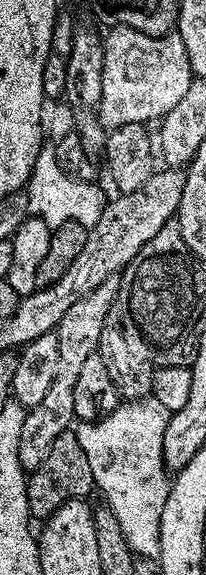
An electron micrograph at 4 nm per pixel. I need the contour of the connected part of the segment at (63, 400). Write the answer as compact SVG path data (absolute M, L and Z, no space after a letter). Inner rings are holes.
M116 274L107 277L97 289L75 301L57 323L55 328L58 347L57 372L53 384L47 389L46 397L39 404L28 408L23 421L17 450L22 472L32 473L35 469L39 469L39 465L43 465L43 460L47 458L47 453L51 453L51 441L55 441L59 433L70 430L75 419L73 414L75 377L79 377L79 368L83 365L83 361L87 361L87 357L100 348L97 346L100 345L101 334L105 331L105 318L108 317L109 310L112 312L115 307L118 282Z

